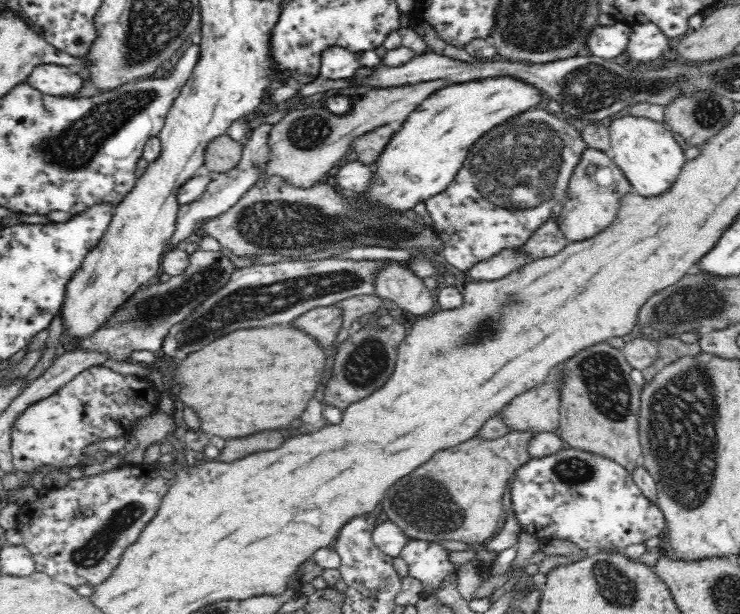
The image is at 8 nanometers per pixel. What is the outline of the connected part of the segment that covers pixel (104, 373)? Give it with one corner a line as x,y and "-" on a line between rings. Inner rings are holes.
102,365
91,366
77,374
68,384
61,386
48,398
42,398
34,404
30,404
14,422
12,426
12,460
14,468
20,472
28,472
30,475
37,473
44,466
57,466
68,469
72,466
85,466
90,459
84,455
84,448
106,440
106,438
126,438
132,433
132,426
138,418
146,418
159,413
160,393
147,378
136,375
116,373
112,369

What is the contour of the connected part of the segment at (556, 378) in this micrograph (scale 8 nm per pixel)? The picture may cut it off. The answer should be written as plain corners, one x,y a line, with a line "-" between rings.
553,372
543,384
519,394
498,412
510,431
558,431
562,376

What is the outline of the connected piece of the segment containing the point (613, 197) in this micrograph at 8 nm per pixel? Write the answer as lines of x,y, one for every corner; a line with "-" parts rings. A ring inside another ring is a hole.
587,146
578,160
578,166
574,168
567,190
557,202
555,216
565,238
569,242
580,242
608,229
616,219
620,199
632,192
632,185
614,164
611,153

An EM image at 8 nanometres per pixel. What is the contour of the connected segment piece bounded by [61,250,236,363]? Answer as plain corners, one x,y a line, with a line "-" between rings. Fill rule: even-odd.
198,250
189,256
188,268
182,274
168,282
142,286
94,334
61,350
68,352
76,352
76,349
93,350
108,354
110,359
122,363
130,360
130,354
142,351
154,353
162,350
164,337
172,326
185,319
204,300
227,284
235,269
234,264
224,260
220,251

